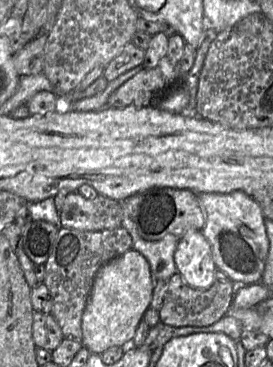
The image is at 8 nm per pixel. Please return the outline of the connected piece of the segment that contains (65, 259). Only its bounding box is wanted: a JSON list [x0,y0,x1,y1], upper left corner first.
[43,226,132,341]

